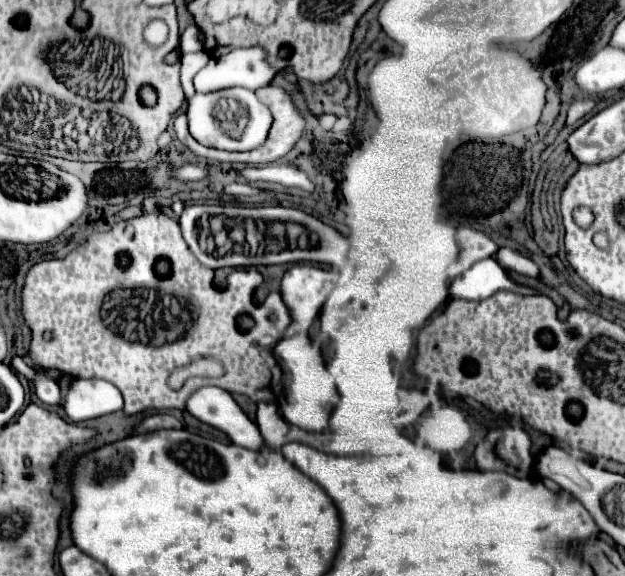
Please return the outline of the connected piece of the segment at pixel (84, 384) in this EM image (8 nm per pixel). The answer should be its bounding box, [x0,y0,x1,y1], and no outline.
[64,378,122,422]

